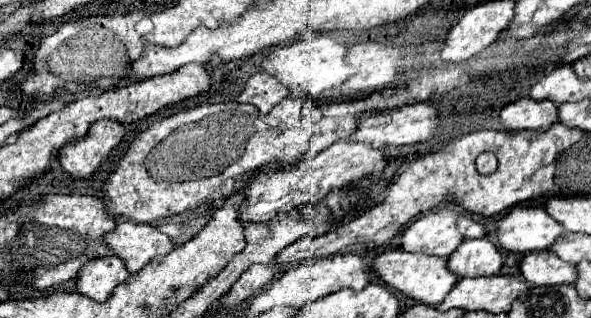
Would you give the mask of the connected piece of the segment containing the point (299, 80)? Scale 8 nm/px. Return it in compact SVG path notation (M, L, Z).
M317 35L311 41L297 41L285 47L277 47L261 61L261 71L283 83L289 89L289 97L313 97L343 85L351 77L351 69L345 61L347 49L347 45L337 43L329 35Z

